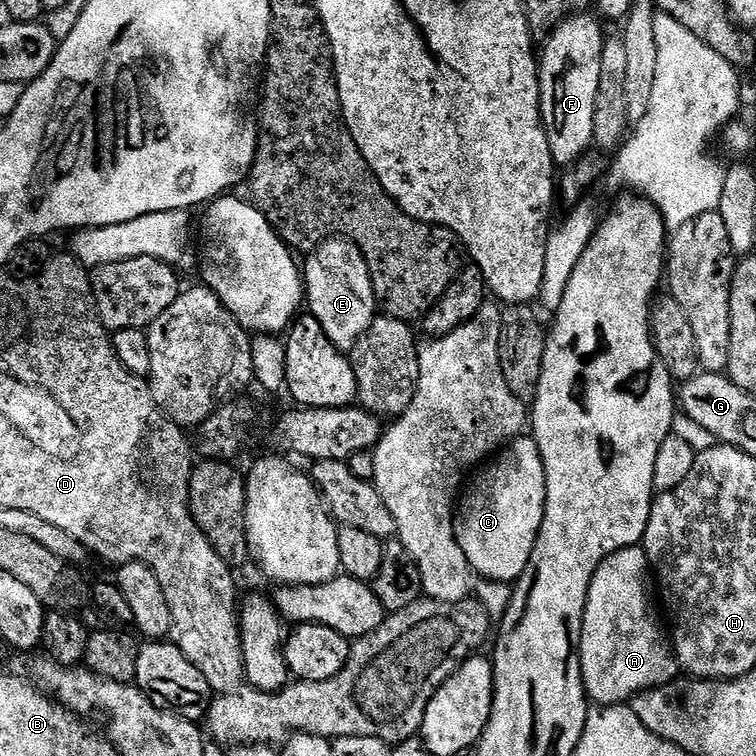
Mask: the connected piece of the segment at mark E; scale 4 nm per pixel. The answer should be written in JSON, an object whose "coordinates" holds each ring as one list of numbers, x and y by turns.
{"coordinates":[[329,238,307,253,308,261,302,264,302,279,307,311,316,319,318,326,335,348,351,350,360,340,360,335,372,324,378,312,376,295,370,282,370,274,362,254,354,244,343,238]]}

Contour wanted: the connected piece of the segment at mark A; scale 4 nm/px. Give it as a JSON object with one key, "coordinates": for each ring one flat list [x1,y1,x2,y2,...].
{"coordinates":[[637,546,634,548,623,548,614,554,610,554,598,567,594,578,590,582,590,590,586,598,584,606,584,617,578,621,578,628,580,628,580,636,578,632,578,664,580,660,579,679,584,685,584,690,587,699,596,706,624,706,633,698,640,695,641,692,647,692,650,688,658,688,662,684,671,684,677,679,678,665,675,655,672,651,671,643,660,632,656,632,656,628,652,625,652,620,648,617,648,580,650,584,650,565,648,556,644,553,643,547]]}

